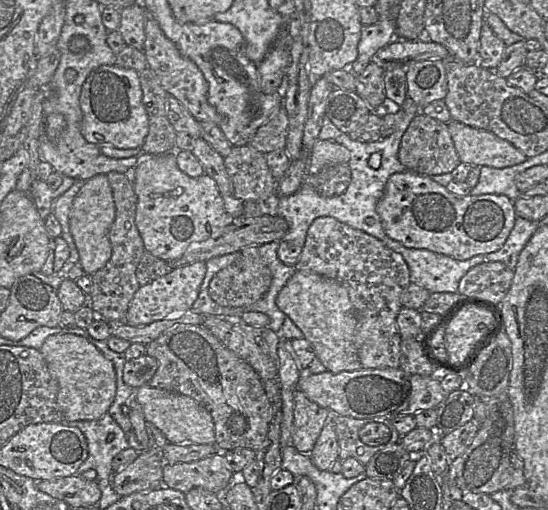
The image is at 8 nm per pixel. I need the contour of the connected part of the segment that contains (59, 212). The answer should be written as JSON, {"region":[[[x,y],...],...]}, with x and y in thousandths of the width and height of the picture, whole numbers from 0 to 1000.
{"region":[[[137,353],[133,363],[117,380],[97,396],[95,418],[108,433],[113,449],[111,465],[120,473],[128,488],[124,518],[144,518],[144,496],[128,455],[126,420],[133,392],[153,357],[155,353]]]}

